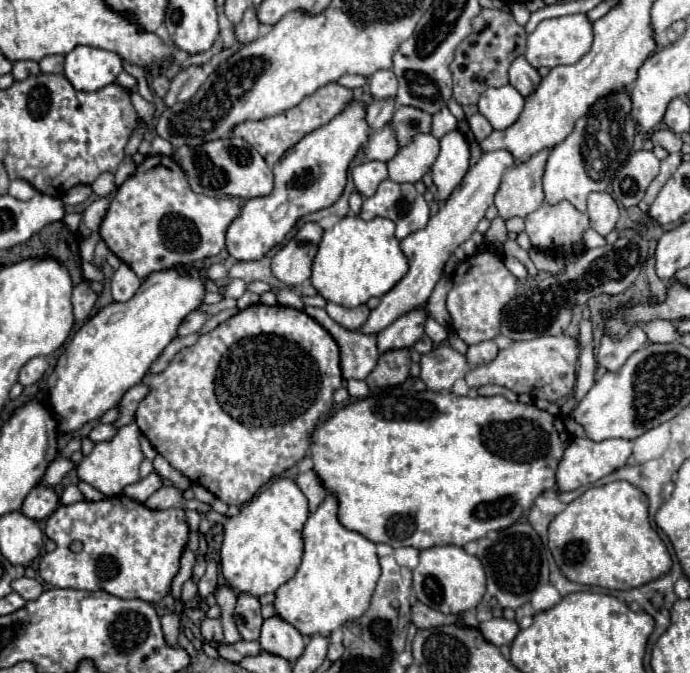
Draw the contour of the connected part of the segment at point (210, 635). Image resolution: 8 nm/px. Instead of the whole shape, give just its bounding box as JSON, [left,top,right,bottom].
[201,618,223,642]

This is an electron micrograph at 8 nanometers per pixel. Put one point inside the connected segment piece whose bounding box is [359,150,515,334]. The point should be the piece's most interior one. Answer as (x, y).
(428, 250)

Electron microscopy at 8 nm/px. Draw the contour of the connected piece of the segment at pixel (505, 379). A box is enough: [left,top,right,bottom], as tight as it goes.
[465,336,579,402]

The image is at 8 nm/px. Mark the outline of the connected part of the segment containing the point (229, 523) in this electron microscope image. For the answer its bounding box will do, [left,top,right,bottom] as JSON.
[207,478,309,598]

